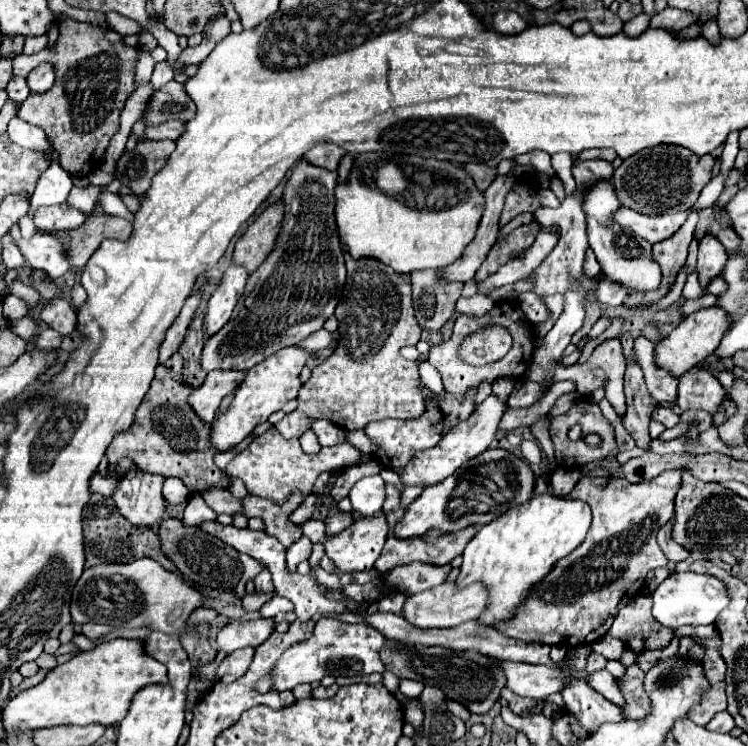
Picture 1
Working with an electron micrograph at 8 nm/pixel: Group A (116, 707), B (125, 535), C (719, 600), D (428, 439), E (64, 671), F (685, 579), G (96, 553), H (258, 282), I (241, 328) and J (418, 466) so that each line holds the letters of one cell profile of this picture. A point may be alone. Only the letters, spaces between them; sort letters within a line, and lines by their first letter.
A E
B G
C F
D
H I
J

